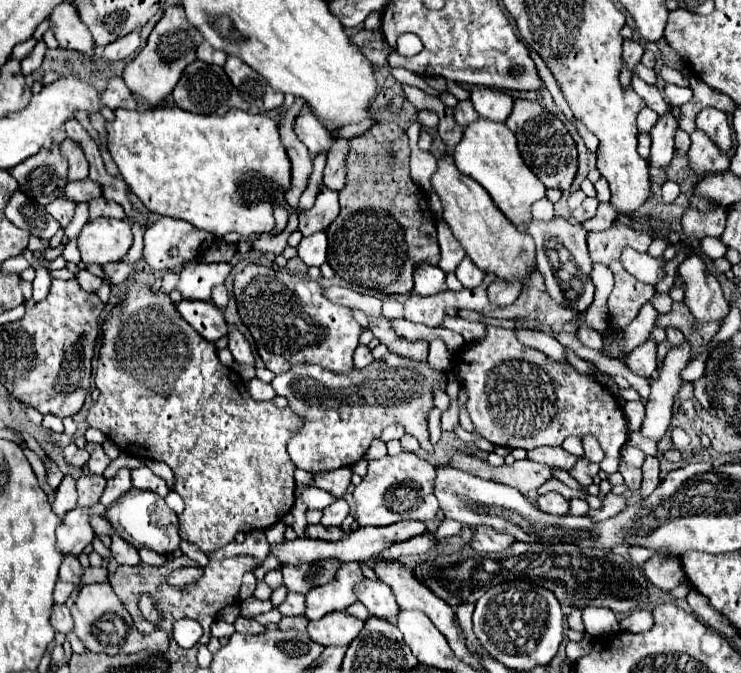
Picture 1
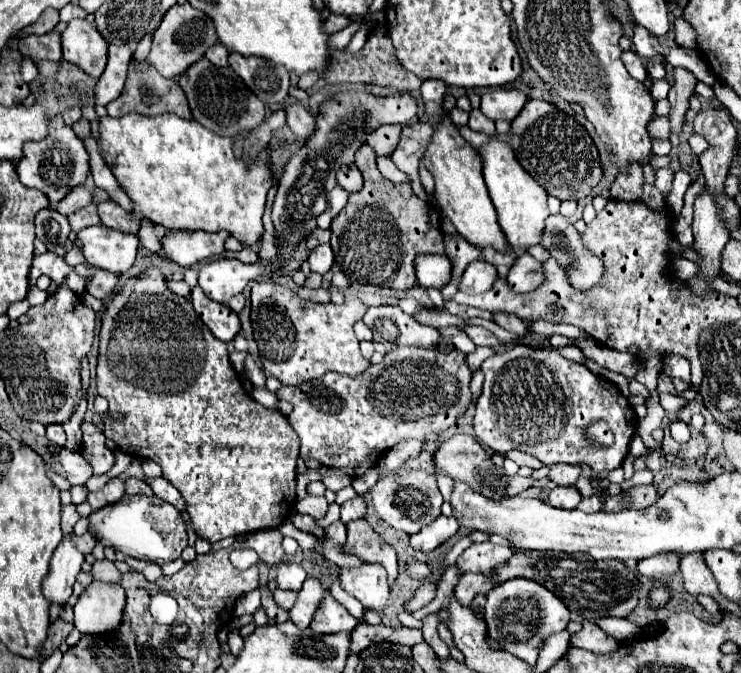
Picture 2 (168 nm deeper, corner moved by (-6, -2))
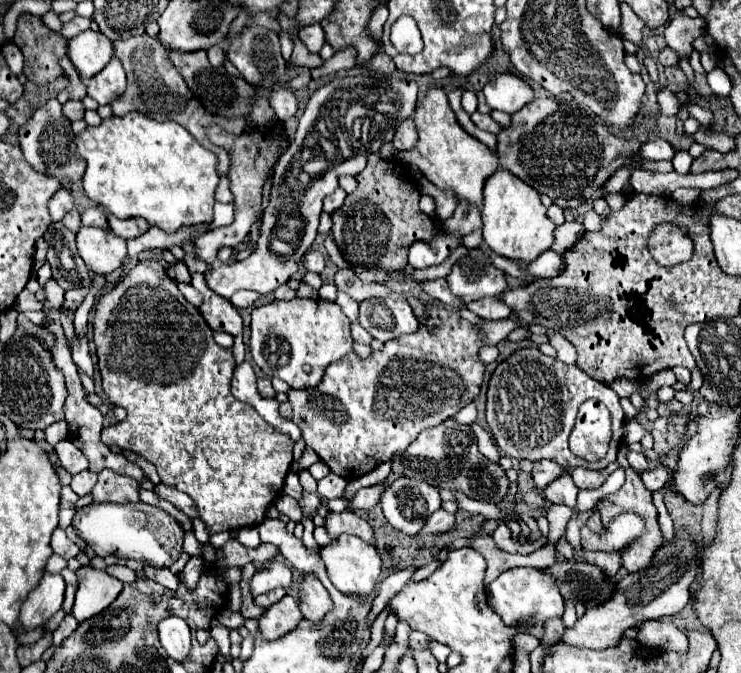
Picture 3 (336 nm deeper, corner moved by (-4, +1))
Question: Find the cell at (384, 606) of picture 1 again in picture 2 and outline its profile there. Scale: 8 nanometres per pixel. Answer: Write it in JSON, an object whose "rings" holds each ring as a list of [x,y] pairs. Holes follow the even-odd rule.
{"rings":[[[364,563],[358,569],[340,569],[340,585],[346,593],[354,595],[366,609],[380,611],[390,599],[386,571],[380,565]]]}

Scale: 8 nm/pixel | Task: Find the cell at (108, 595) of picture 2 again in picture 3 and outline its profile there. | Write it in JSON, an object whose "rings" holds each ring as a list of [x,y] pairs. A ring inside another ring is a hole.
{"rings":[[[80,566],[76,570],[76,576],[78,576],[78,592],[72,616],[78,622],[84,622],[100,614],[104,608],[108,608],[118,598],[124,586],[118,578],[112,578],[104,570],[96,570],[92,566]]]}

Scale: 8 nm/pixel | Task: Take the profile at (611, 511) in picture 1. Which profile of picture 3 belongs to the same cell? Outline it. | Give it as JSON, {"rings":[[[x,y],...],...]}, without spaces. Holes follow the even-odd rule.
{"rings":[[[656,468],[656,470],[648,470],[642,474],[642,480],[644,480],[644,486],[650,490],[650,492],[658,492],[664,488],[666,480],[668,480],[668,470],[666,468]]]}

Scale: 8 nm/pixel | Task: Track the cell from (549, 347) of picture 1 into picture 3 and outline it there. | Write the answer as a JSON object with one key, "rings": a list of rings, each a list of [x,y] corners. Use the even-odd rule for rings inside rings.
{"rings":[[[500,298],[476,300],[474,304],[468,304],[468,310],[472,310],[474,314],[478,314],[480,318],[486,318],[486,320],[502,320],[512,314],[512,310],[506,304],[502,304]]]}

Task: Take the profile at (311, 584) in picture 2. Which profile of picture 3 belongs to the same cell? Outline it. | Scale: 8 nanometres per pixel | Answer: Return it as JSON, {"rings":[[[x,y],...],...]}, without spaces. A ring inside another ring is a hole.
{"rings":[[[286,594],[278,604],[272,604],[272,608],[264,612],[258,624],[260,624],[260,630],[264,632],[264,638],[272,640],[294,630],[300,620],[302,620],[302,612],[300,612],[298,600]]]}

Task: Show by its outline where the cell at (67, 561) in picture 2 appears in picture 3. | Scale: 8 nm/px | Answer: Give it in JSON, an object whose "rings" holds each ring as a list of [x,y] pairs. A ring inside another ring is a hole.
{"rings":[[[44,572],[40,584],[30,592],[22,608],[22,624],[26,628],[42,626],[50,616],[54,616],[64,602],[64,578],[60,574]]]}

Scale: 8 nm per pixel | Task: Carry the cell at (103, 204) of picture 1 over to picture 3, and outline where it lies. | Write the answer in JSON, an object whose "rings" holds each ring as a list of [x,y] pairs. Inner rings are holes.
{"rings":[[[108,214],[108,224],[110,224],[110,230],[116,236],[126,238],[126,240],[138,238],[150,228],[150,224],[146,220],[142,220],[142,218],[118,218],[114,214]]]}

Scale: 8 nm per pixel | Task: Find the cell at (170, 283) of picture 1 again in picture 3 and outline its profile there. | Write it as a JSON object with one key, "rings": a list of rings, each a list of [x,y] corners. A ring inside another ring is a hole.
{"rings":[[[178,262],[176,266],[172,266],[170,274],[172,274],[172,278],[174,278],[177,283],[190,282],[190,272],[188,272],[188,268],[186,268],[184,262]]]}

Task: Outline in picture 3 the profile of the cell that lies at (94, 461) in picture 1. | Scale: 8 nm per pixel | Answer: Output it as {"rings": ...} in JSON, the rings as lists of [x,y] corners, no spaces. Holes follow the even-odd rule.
{"rings":[[[50,280],[50,282],[46,282],[44,292],[46,292],[46,298],[48,298],[48,300],[46,300],[46,320],[42,322],[42,328],[50,330],[50,332],[56,336],[56,346],[54,346],[50,352],[52,352],[52,356],[54,356],[54,362],[58,364],[58,368],[64,372],[66,388],[68,388],[68,398],[66,398],[66,406],[64,406],[66,422],[68,422],[68,430],[70,430],[68,438],[70,438],[70,440],[82,450],[82,454],[88,458],[90,470],[92,470],[92,472],[98,474],[98,472],[102,472],[104,468],[110,468],[110,470],[114,470],[114,472],[118,472],[118,474],[130,476],[130,478],[134,478],[134,480],[142,480],[144,474],[142,474],[142,470],[140,470],[136,464],[128,462],[128,460],[124,458],[124,454],[112,452],[112,450],[100,440],[100,432],[102,432],[102,414],[100,414],[100,410],[98,410],[96,406],[92,406],[92,404],[86,400],[86,392],[84,392],[84,388],[82,388],[82,384],[80,384],[76,364],[74,364],[74,360],[72,360],[72,356],[70,356],[70,348],[66,346],[64,332],[62,332],[62,326],[60,326],[60,322],[58,322],[58,312],[56,312],[56,308],[58,308],[58,306],[62,304],[62,300],[64,300],[64,290],[58,286],[56,280]]]}

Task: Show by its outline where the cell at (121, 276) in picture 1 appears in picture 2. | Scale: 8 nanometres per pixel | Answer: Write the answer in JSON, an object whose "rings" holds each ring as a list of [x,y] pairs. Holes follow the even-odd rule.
{"rings":[[[96,269],[86,285],[86,293],[90,293],[96,299],[106,299],[108,295],[114,293],[116,283],[118,283],[118,277],[114,273],[104,271],[104,269]]]}

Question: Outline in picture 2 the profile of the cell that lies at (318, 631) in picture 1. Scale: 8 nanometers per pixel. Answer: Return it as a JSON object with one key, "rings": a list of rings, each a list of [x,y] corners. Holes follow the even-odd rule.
{"rings":[[[326,595],[316,609],[316,615],[310,623],[310,629],[316,633],[340,633],[340,631],[354,631],[358,621],[332,597]]]}

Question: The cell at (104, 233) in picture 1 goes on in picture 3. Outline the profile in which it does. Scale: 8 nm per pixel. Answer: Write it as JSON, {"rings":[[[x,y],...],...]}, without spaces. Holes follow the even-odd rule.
{"rings":[[[82,226],[80,232],[76,234],[76,244],[78,244],[78,254],[94,274],[110,274],[116,268],[120,268],[126,258],[126,240],[114,236],[110,230]]]}

